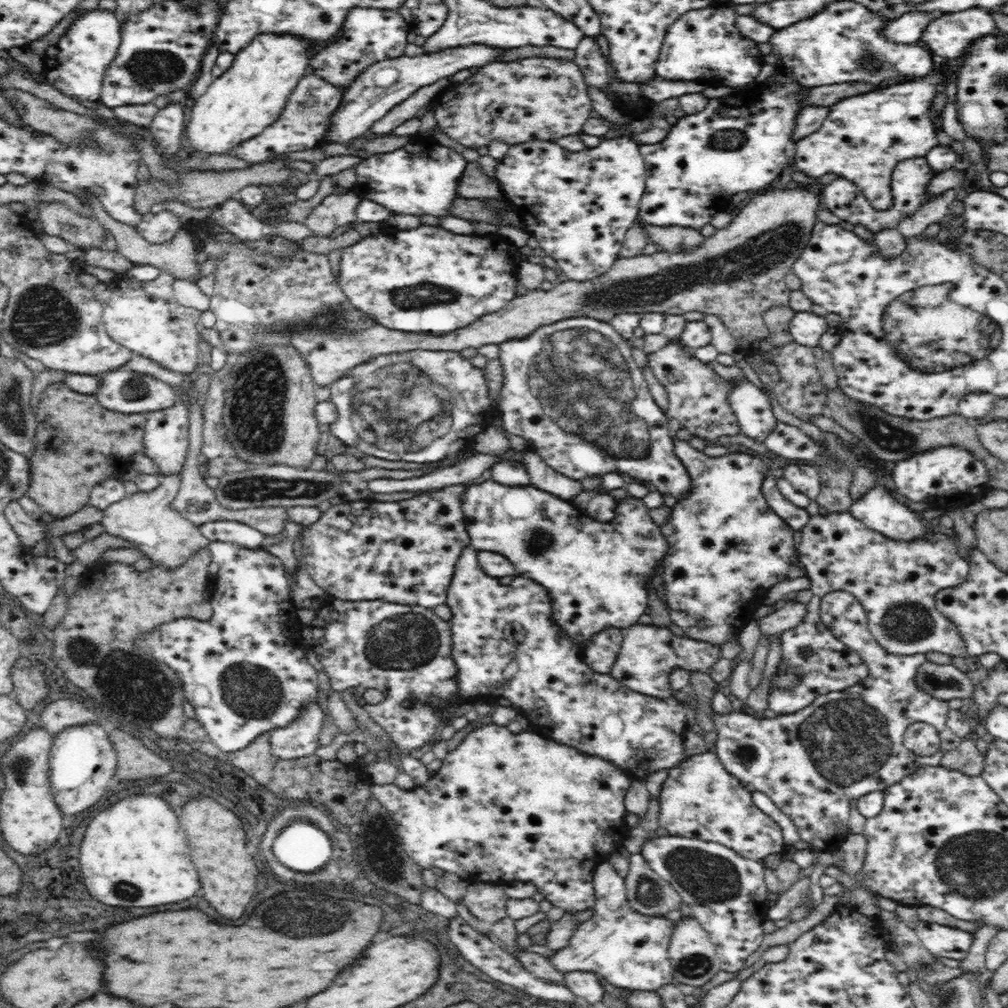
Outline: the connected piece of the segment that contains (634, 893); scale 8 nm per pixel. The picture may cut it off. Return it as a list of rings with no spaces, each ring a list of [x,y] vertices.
[[[640,853],[631,854],[624,883],[630,908],[646,916],[663,917],[678,910],[683,902],[676,889],[656,874]]]

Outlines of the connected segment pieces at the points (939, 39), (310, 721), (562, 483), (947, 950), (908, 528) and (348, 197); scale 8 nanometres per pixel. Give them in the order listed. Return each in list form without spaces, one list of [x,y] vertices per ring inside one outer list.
[[[980,7],[940,14],[921,34],[918,44],[933,54],[951,59],[966,55],[976,39],[992,36],[996,30],[993,13]]]
[[[317,701],[309,702],[286,728],[276,728],[268,733],[274,755],[284,760],[314,755],[324,721],[324,712]]]
[[[533,450],[519,453],[521,463],[525,466],[530,479],[530,485],[545,490],[558,498],[571,501],[583,491],[581,482],[572,480],[572,477],[556,472],[542,460]]]
[[[919,920],[914,929],[922,945],[935,957],[964,960],[974,942],[974,933],[957,927]]]
[[[876,485],[862,498],[853,501],[848,511],[854,518],[861,520],[866,528],[894,540],[919,539],[929,528],[927,523],[917,517],[917,512],[892,497],[882,485]]]
[[[337,190],[324,197],[304,220],[311,236],[330,237],[333,229],[338,226],[355,223],[357,221],[355,210],[360,201],[360,195],[347,190]]]

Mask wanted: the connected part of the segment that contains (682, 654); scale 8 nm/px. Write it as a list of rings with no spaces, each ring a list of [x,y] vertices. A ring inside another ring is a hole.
[[[638,624],[623,629],[622,633],[621,650],[609,672],[610,676],[634,692],[654,698],[665,699],[672,696],[668,675],[674,669],[709,673],[720,658],[720,650],[714,644],[674,635],[667,627]]]

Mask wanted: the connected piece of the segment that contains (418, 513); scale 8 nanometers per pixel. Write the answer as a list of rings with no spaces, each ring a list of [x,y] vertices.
[[[462,484],[420,491],[420,494],[402,502],[362,500],[332,505],[322,513],[318,522],[305,525],[301,534],[301,553],[307,573],[329,598],[348,601],[380,600],[428,609],[446,605],[456,563],[462,550],[470,544],[461,503],[465,488],[466,485]]]

